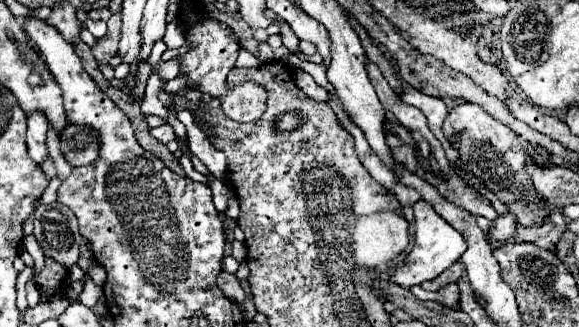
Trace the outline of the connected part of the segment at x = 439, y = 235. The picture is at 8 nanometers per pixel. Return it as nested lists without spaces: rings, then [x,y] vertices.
[[[418,200],[412,206],[412,210],[414,210],[414,220],[416,220],[414,246],[408,252],[406,260],[402,264],[398,264],[394,274],[390,276],[390,282],[398,284],[402,288],[412,288],[426,280],[434,280],[438,274],[442,274],[446,268],[450,268],[466,252],[464,238],[456,230],[452,230],[452,226],[448,226],[446,220],[442,216],[438,216],[428,202]]]

